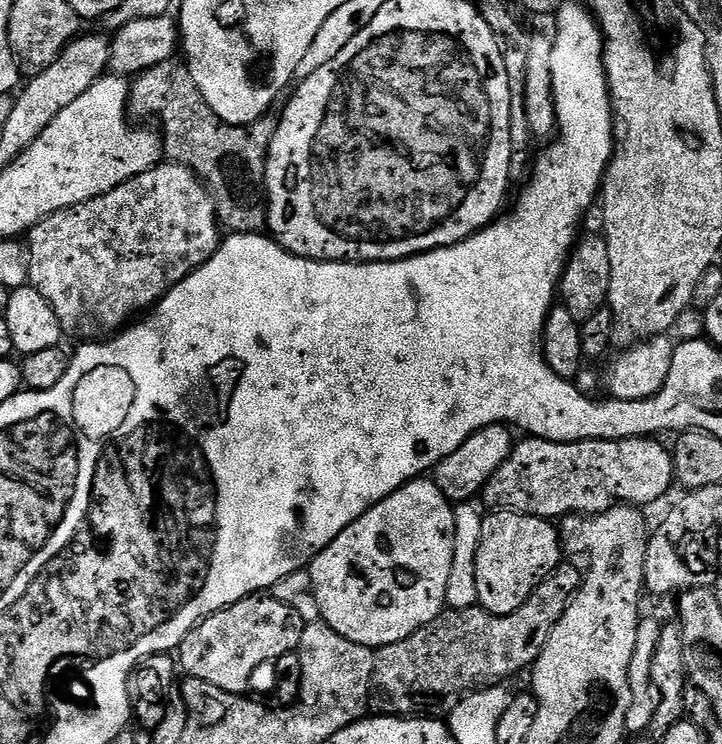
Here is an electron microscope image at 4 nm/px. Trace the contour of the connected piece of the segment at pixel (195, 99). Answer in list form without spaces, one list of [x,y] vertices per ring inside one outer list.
[[[176,58],[148,68],[131,81],[128,110],[133,117],[153,116],[154,119],[160,120],[158,128],[164,141],[165,157],[173,164],[186,166],[208,185],[208,192],[212,196],[212,201],[216,203],[216,219],[219,220],[221,229],[232,234],[265,231],[268,223],[268,205],[264,179],[270,142],[274,138],[278,123],[275,115],[263,116],[260,120],[255,120],[253,124],[246,125],[222,122],[222,118],[218,118],[218,114],[214,114],[214,110],[206,106],[194,78],[190,78],[187,63]]]

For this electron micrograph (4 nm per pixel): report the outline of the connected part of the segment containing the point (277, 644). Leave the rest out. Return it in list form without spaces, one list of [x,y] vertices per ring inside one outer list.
[[[271,594],[247,596],[195,624],[180,643],[178,664],[185,677],[243,696],[261,668],[299,649],[304,626],[286,602],[278,602]]]

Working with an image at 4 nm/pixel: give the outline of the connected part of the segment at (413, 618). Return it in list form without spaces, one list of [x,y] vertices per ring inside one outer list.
[[[417,478],[408,481],[398,490],[394,490],[394,494],[390,494],[385,500],[378,502],[370,510],[366,510],[366,514],[362,514],[362,518],[358,518],[350,526],[346,526],[346,530],[342,530],[342,534],[338,534],[338,538],[334,538],[334,542],[330,542],[330,546],[326,546],[326,550],[319,552],[312,559],[310,565],[312,585],[314,594],[318,598],[321,621],[328,624],[330,630],[342,634],[342,638],[350,638],[350,642],[358,642],[373,650],[382,646],[390,646],[394,642],[402,642],[402,638],[410,638],[410,634],[414,634],[422,626],[434,622],[434,618],[438,618],[446,608],[446,586],[450,582],[450,566],[454,566],[455,513],[453,501],[447,500],[442,494],[442,490],[438,490],[435,479]]]

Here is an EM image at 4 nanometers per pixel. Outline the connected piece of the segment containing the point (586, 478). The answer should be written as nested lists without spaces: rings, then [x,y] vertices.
[[[639,436],[638,438],[626,438],[625,440],[579,440],[578,442],[570,442],[569,444],[559,444],[553,440],[538,440],[535,438],[524,438],[524,441],[513,443],[512,453],[506,458],[506,462],[502,462],[502,466],[498,466],[498,470],[494,470],[494,474],[486,482],[482,493],[482,500],[485,500],[492,510],[503,510],[506,512],[517,512],[523,516],[540,516],[549,522],[559,521],[565,516],[579,514],[582,516],[596,516],[599,512],[605,512],[611,508],[624,506],[645,506],[644,504],[652,504],[655,500],[660,500],[667,494],[671,488],[674,488],[676,479],[676,471],[674,470],[674,462],[672,461],[672,453],[669,445],[659,444],[659,439],[651,436]]]

